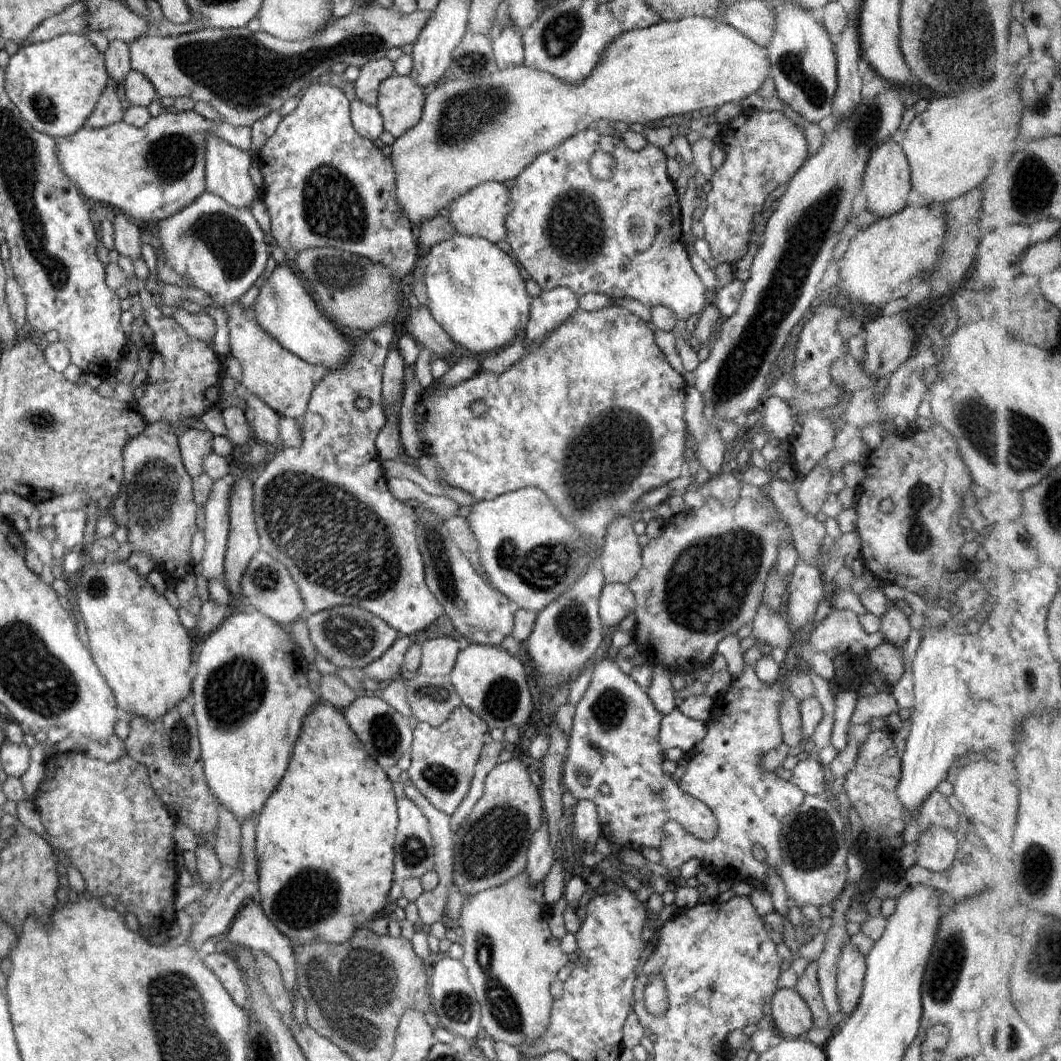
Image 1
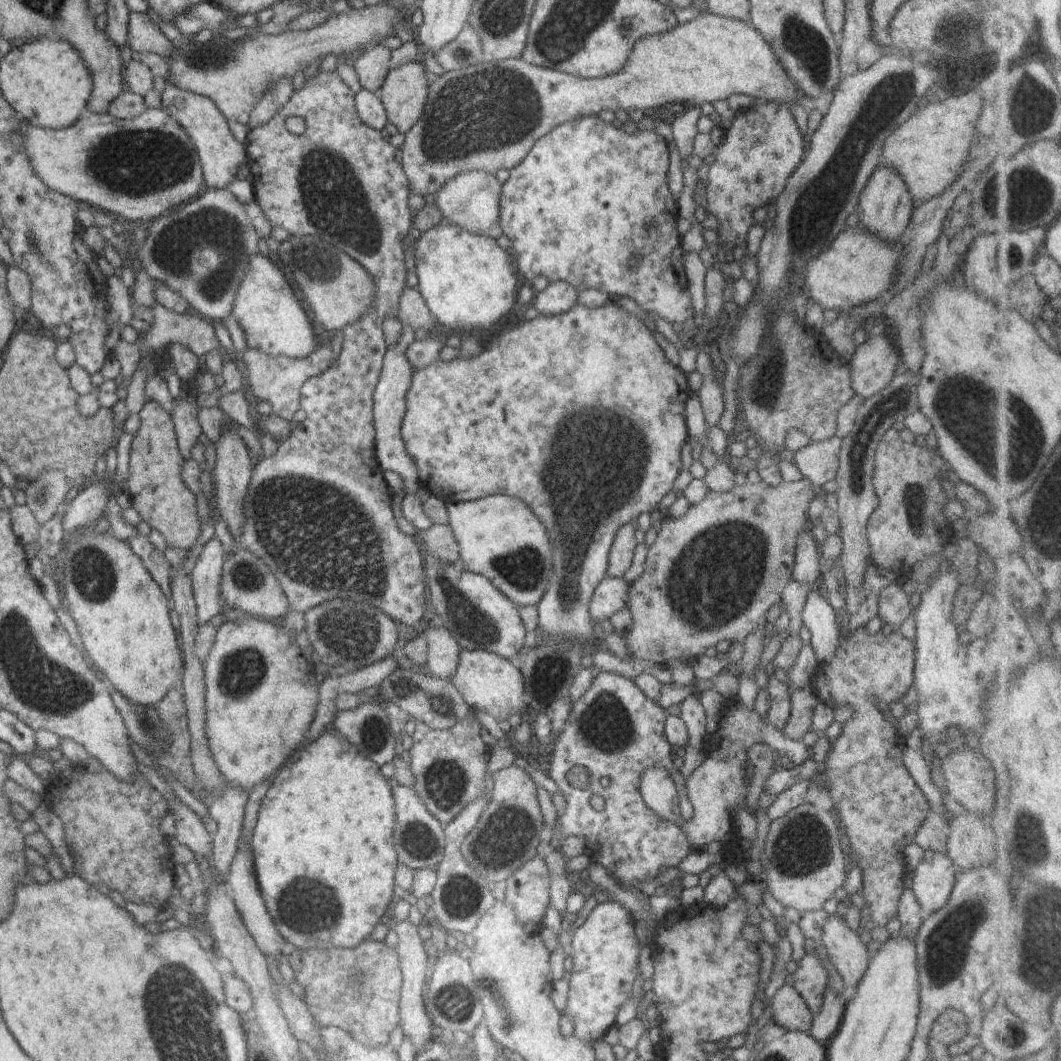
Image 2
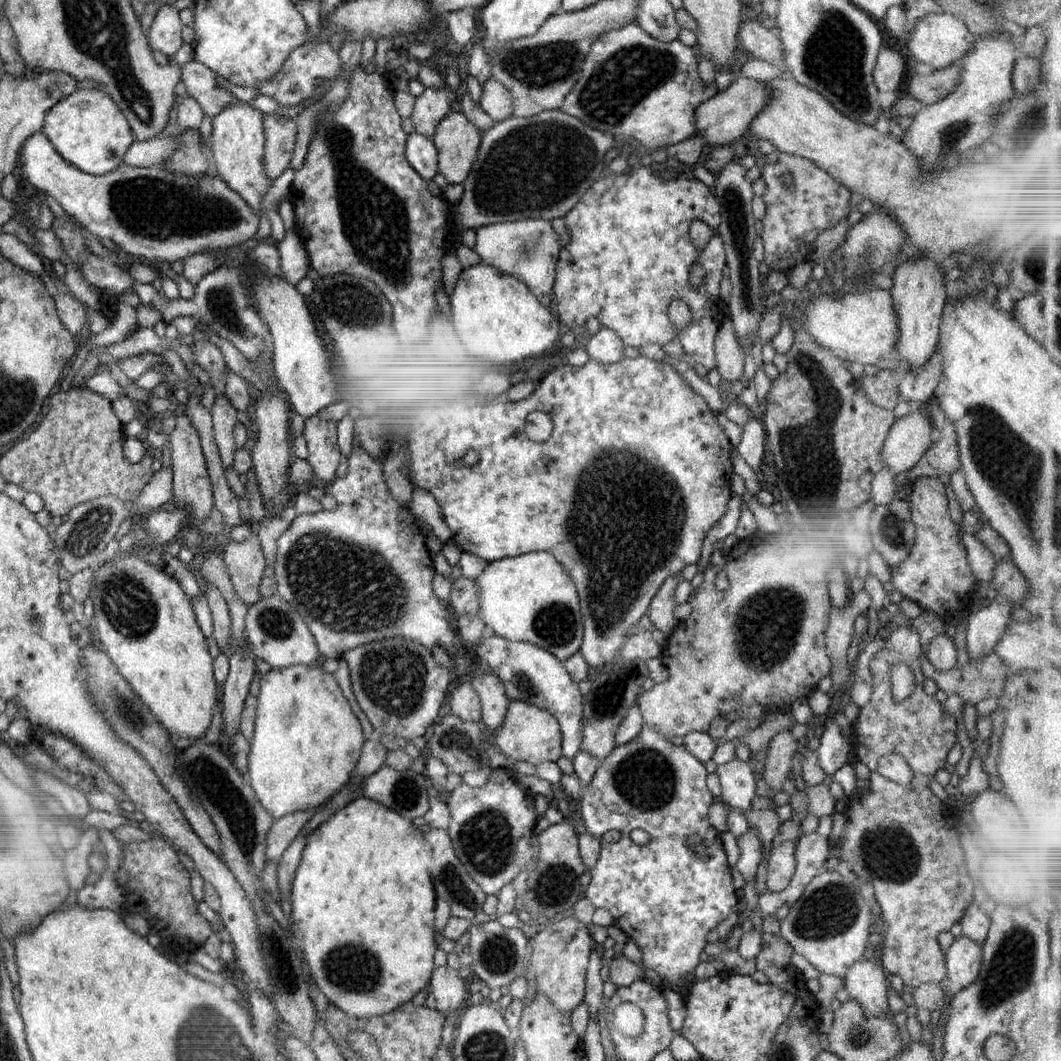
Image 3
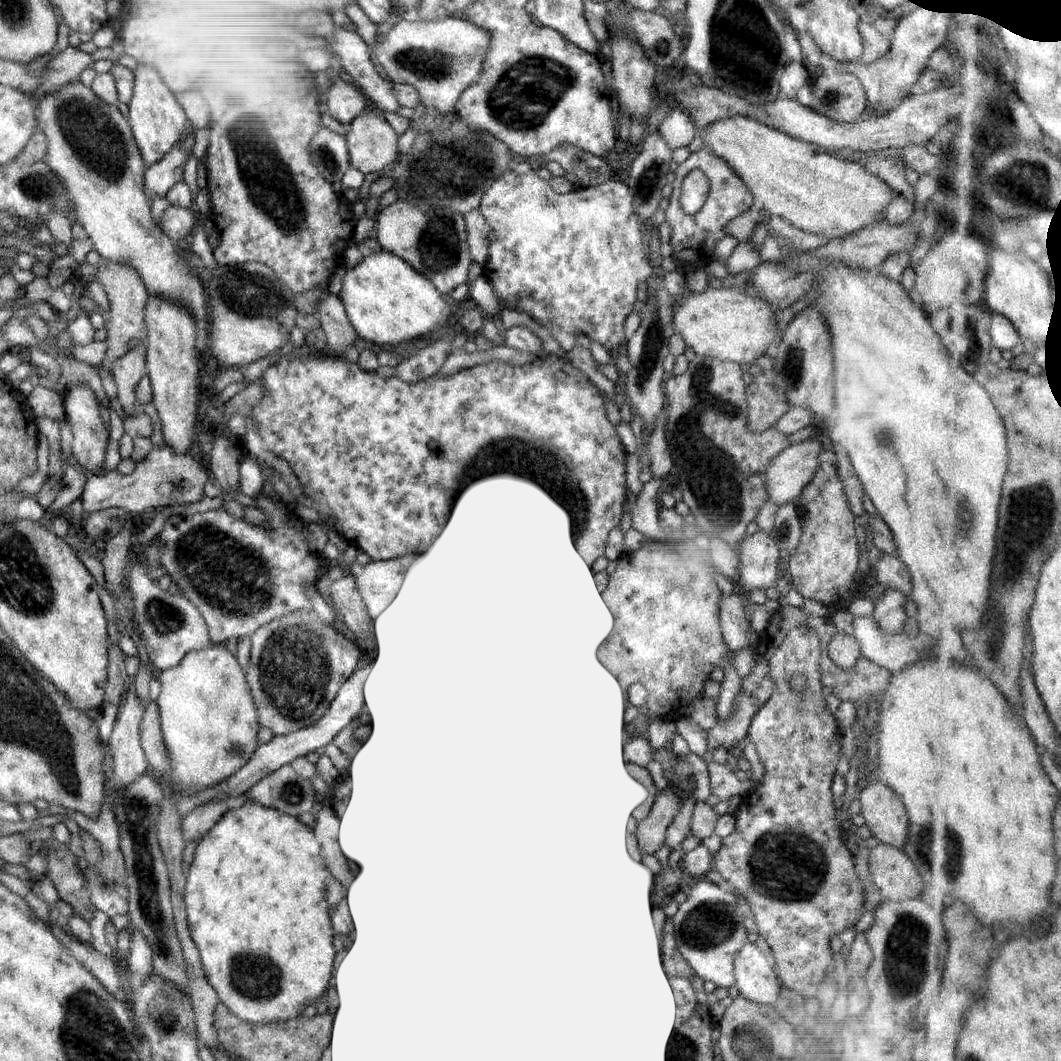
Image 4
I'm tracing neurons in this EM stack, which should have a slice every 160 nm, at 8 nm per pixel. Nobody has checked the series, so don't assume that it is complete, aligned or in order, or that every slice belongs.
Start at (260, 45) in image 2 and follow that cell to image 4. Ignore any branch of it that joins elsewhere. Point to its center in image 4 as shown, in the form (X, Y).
(159, 179)

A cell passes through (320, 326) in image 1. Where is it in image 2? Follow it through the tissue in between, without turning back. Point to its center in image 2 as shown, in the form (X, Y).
(265, 307)

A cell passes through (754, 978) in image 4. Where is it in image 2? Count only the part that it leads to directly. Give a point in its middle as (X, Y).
(849, 955)

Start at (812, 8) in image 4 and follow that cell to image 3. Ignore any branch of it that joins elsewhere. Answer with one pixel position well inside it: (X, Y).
(940, 41)

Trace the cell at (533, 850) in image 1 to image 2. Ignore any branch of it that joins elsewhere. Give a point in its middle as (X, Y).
(528, 891)

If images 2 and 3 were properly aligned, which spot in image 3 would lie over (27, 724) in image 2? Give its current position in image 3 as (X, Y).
(67, 773)

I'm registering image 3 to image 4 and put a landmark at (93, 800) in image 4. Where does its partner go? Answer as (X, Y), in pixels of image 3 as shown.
(197, 807)

